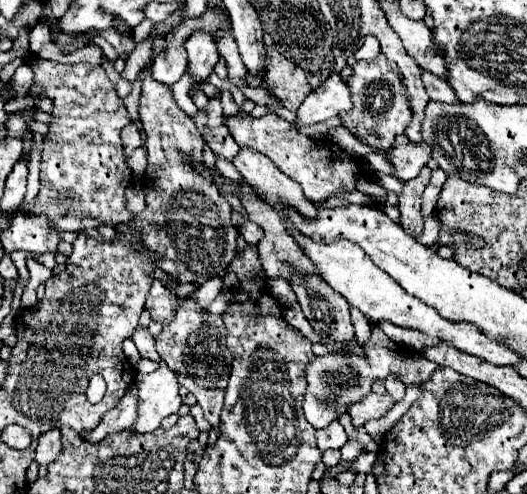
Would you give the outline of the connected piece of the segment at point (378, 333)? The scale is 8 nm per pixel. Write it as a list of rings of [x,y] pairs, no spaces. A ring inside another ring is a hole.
[[[372,328],[370,340],[362,346],[362,354],[356,352],[328,352],[326,356],[316,356],[306,364],[306,394],[304,394],[304,416],[306,420],[316,428],[326,428],[332,420],[342,416],[350,410],[352,404],[366,398],[372,390],[374,382],[384,382],[388,376],[396,376],[406,386],[410,384],[422,384],[430,380],[434,370],[440,366],[430,362],[426,356],[400,348],[394,344],[380,328]]]

